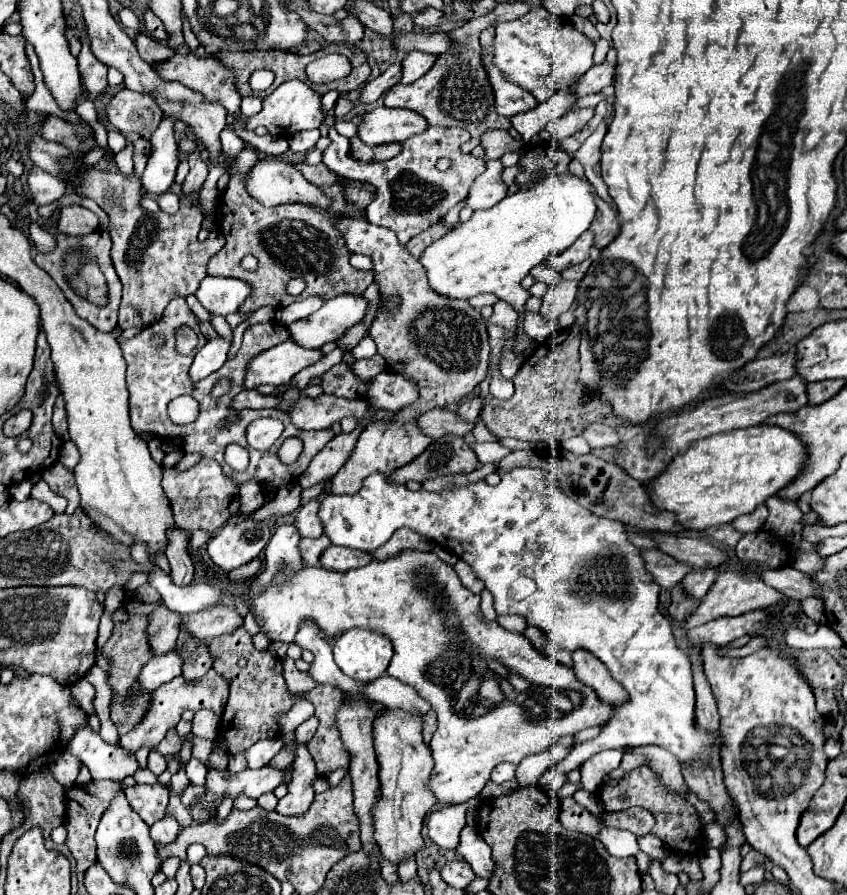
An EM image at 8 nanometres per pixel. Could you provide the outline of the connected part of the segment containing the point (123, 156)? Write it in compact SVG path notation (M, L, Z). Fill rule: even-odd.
M131 140L127 142L125 150L121 150L121 152L115 154L115 162L117 162L119 172L123 172L125 176L133 174L133 142Z

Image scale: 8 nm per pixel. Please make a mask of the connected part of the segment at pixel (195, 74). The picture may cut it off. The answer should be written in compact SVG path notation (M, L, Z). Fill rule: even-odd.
M175 54L175 56L171 56L171 58L163 60L163 62L151 64L151 68L159 74L159 78L163 78L163 80L177 80L177 82L189 86L191 90L199 92L205 100L215 100L215 102L223 104L229 114L237 114L239 112L237 106L241 104L241 96L235 90L233 74L231 74L231 70L227 70L225 66L221 66L213 56L197 58L195 54L187 54L187 56Z

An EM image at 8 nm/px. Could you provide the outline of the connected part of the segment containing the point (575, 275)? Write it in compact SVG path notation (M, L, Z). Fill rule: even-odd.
M591 258L589 260L585 260L585 262L581 262L581 264L575 264L575 266L571 266L571 268L567 268L567 270L563 270L561 272L561 278L565 278L565 280L581 280L583 276L585 276L585 272L587 272L587 268L591 266Z

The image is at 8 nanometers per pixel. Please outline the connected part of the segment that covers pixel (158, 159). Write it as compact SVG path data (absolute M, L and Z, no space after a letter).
M163 116L159 128L151 136L151 154L147 160L147 168L143 172L143 188L149 194L165 194L175 182L175 170L179 166L179 150L175 142L175 120L167 120Z

